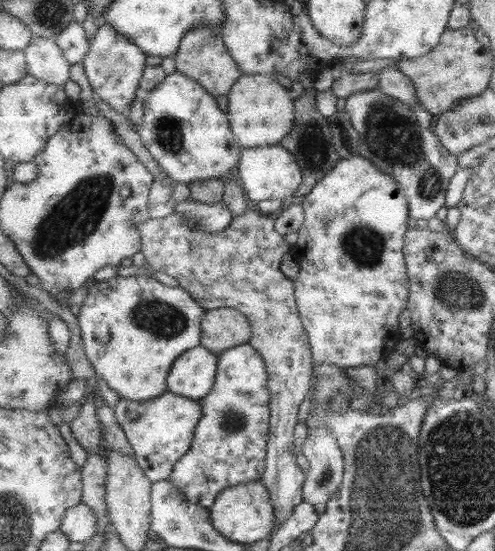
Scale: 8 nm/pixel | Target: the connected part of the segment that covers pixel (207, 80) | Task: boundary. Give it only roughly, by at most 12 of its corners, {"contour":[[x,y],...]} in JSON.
{"contour":[[222,26],[186,33],[173,58],[215,98],[243,74]]}

